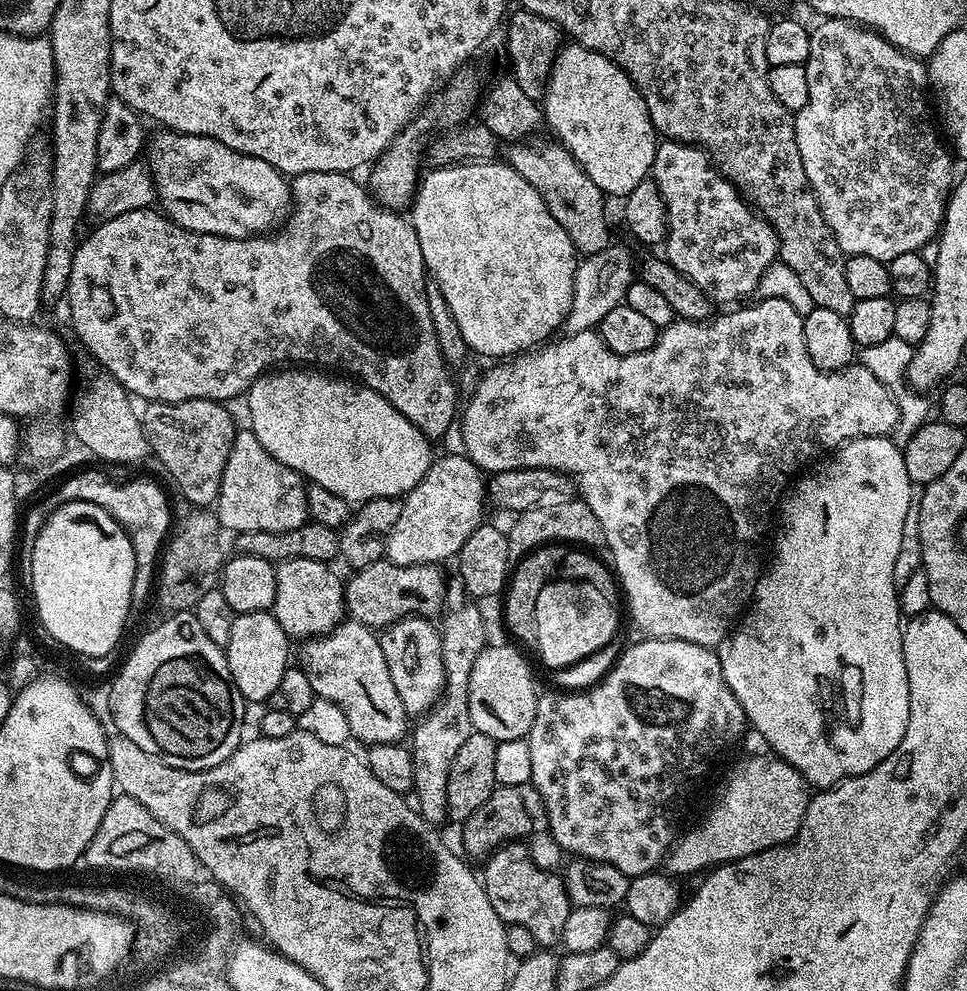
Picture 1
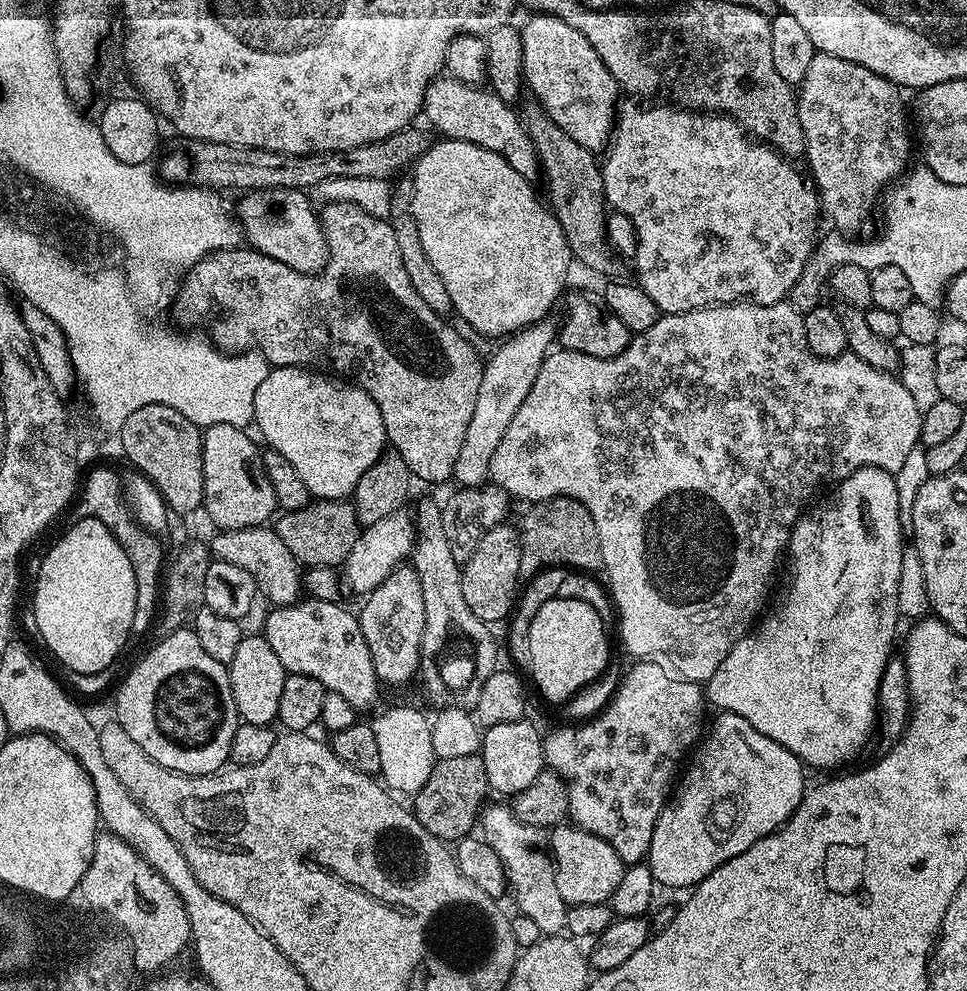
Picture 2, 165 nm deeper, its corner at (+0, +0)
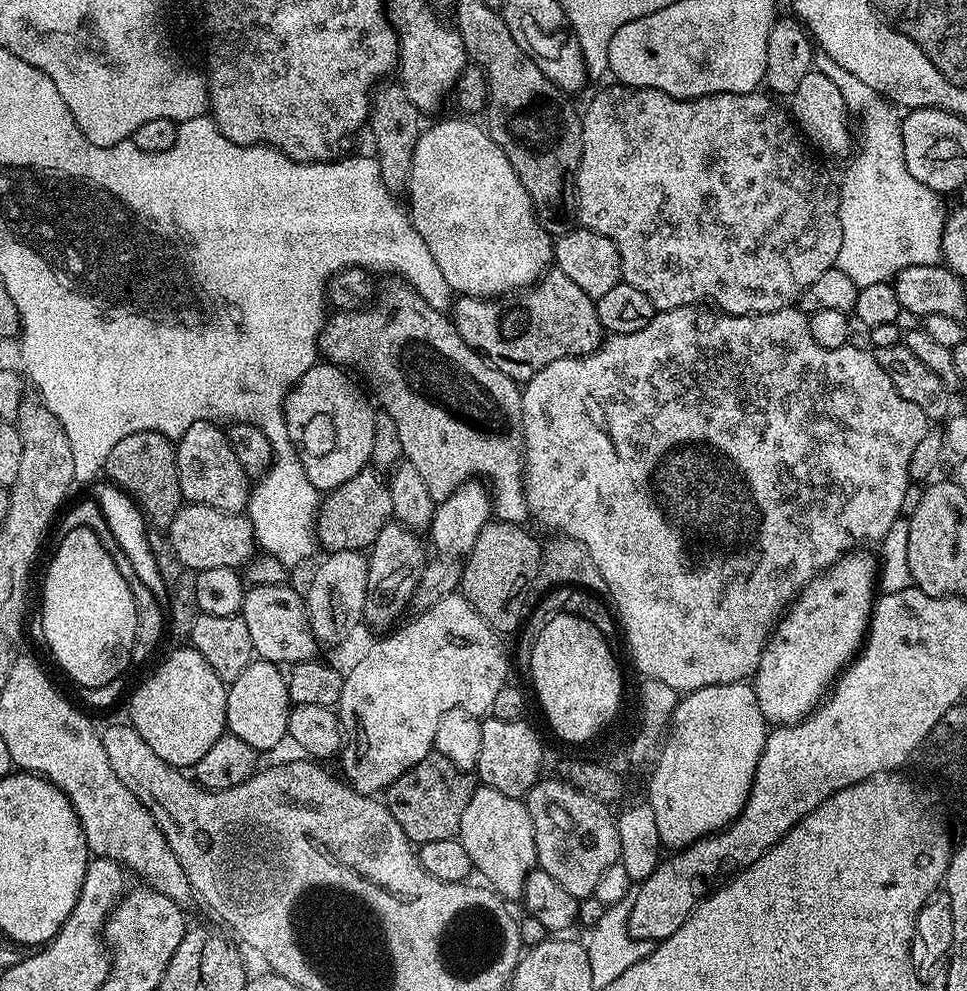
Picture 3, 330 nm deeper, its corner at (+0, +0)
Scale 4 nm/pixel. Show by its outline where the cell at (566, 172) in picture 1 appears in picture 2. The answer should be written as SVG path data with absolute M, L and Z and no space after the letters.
M437 78L428 85L424 95L422 116L423 119L428 119L440 131L441 137L449 140L465 140L474 146L490 150L506 162L510 162L510 166L514 166L514 170L518 170L518 174L522 174L528 181L532 182L535 181L535 176L537 179L542 172L540 157L536 155L534 142L528 136L525 121L522 116L515 112L516 110L513 105L508 104L502 98L498 98L491 90L485 90L475 84L463 84L451 78Z

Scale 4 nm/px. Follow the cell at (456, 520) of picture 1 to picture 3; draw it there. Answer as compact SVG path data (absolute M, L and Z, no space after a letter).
M363 551L329 552L323 558L308 584L304 606L317 641L321 645L340 644L356 627L361 627L368 589L368 562Z

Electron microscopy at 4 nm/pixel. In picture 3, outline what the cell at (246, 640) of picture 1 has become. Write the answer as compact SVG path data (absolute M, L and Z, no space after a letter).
M259 658L253 659L250 666L246 666L246 670L242 670L242 674L238 674L238 678L234 678L232 684L227 685L228 690L228 705L226 706L226 722L228 723L227 731L231 735L242 738L242 742L248 743L248 745L253 748L258 754L264 754L268 752L271 748L276 748L280 743L285 743L286 737L288 735L288 713L290 711L290 701L288 698L288 681L286 679L285 673L282 671L281 665L271 664L268 660L262 660Z

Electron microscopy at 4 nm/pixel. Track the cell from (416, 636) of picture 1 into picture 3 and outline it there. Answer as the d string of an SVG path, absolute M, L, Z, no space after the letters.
M389 522L382 530L382 534L374 538L366 556L368 589L364 603L363 623L365 625L369 624L372 628L384 628L383 630L391 629L401 619L399 616L403 614L404 607L407 609L411 605L412 595L415 587L418 586L419 579L422 578L426 563L420 539L421 537L410 531L406 525L395 522Z

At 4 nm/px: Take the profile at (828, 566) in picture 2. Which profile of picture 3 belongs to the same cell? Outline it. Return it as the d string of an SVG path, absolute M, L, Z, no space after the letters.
M853 550L814 577L788 605L754 673L758 706L769 725L798 724L824 699L836 677L861 651L877 588L877 557L868 550Z

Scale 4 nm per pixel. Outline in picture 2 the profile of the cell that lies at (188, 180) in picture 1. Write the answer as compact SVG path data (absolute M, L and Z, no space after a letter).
M249 191L239 197L241 198L240 205L234 208L234 212L247 243L257 252L266 254L294 270L315 276L327 269L330 253L321 217L318 215L317 209L316 212L312 209L308 196L307 191L269 191L267 194L263 191Z

